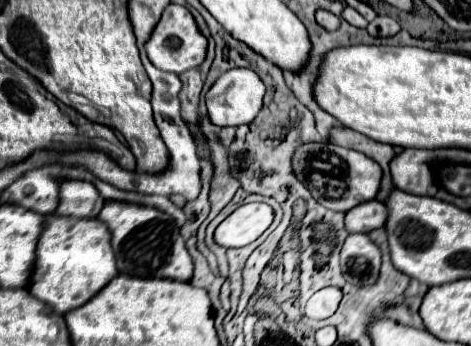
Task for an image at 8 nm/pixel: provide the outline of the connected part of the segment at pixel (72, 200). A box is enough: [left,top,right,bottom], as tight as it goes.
[59,179,105,217]

